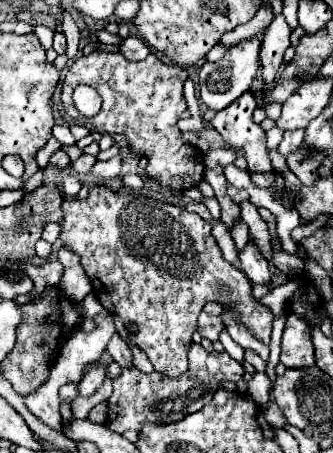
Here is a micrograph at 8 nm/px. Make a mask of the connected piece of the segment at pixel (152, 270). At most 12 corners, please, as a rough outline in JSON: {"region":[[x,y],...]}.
{"region":[[144,196],[66,200],[62,244],[156,372],[206,302],[270,344],[212,224]]}

